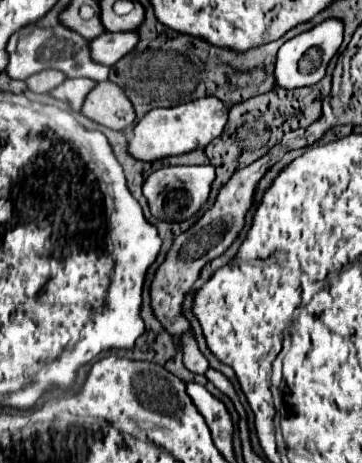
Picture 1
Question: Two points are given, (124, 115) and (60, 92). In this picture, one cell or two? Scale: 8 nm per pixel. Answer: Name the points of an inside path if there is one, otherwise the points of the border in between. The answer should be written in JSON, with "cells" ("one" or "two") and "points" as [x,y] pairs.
{"cells":"two","points":[[80,112],[81,107],[85,102],[85,97],[87,97],[91,89],[95,88],[96,84]]}

